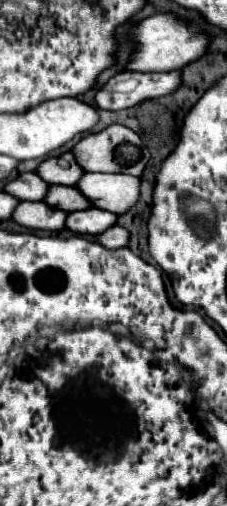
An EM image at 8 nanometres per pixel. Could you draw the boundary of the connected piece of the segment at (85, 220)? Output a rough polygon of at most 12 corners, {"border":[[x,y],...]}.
{"border":[[98,207],[74,211],[66,227],[80,235],[100,235],[118,215]]}

